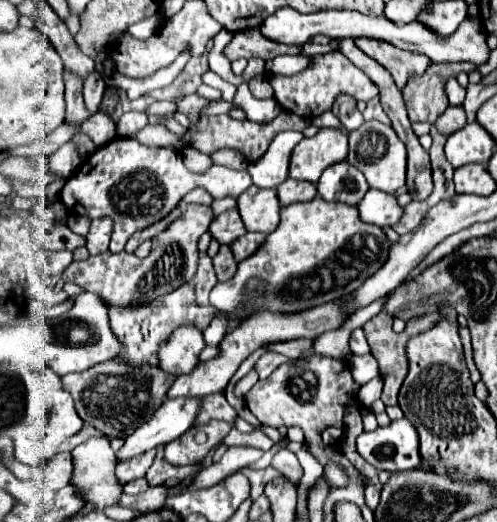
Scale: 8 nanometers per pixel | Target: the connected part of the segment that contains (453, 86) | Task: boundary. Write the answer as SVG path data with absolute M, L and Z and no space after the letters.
M452 78L450 82L448 82L448 86L446 86L446 94L448 94L448 98L450 98L450 104L456 104L456 106L462 106L462 102L464 102L464 98L466 98L466 90Z

